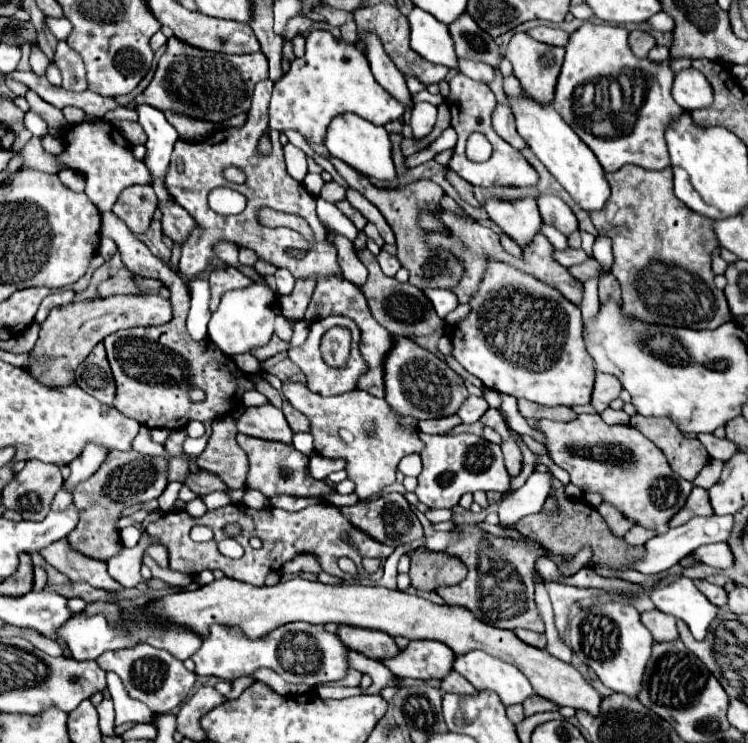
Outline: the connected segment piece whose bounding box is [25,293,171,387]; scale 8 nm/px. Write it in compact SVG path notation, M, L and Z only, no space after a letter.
M155 293L151 295L111 295L95 297L77 303L69 303L51 309L49 317L41 323L39 339L29 351L29 365L25 367L31 377L47 387L67 387L75 383L75 367L91 353L91 349L103 341L109 333L137 325L163 325L171 319L169 299Z

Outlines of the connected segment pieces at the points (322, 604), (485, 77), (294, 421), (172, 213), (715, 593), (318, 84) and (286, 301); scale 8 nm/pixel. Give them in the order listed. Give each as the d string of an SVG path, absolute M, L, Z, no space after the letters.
M223 577L195 591L171 593L161 599L151 599L147 605L143 605L143 615L157 625L175 623L179 627L187 627L199 637L207 637L209 627L215 623L227 627L239 627L245 637L255 639L255 637L265 637L267 633L271 633L273 629L285 623L307 621L307 623L337 623L337 625L375 629L375 631L385 631L391 637L405 637L409 641L431 639L445 643L447 647L453 649L455 655L481 649L501 661L515 665L531 681L535 693L553 701L555 705L585 709L591 715L599 713L601 695L573 665L553 657L547 649L539 649L523 643L513 631L497 629L481 623L465 607L435 605L423 597L401 593L399 589L365 587L355 583L327 585L321 581L307 581L301 577L295 577L285 583L277 583L273 587L253 587L249 583Z
M459 59L459 69L463 75L479 81L479 83L491 83L495 79L495 71L493 67L481 63L481 61L467 61L467 59Z
M285 398L283 399L282 411L293 431L309 431L311 423L307 421L307 417L303 417L303 413L299 413Z
M159 203L163 211L163 235L169 237L173 243L183 245L189 239L189 233L195 231L195 219L177 203Z
M693 579L693 583L699 587L699 591L717 607L725 607L727 605L727 591L719 585L713 585L705 579Z
M311 31L305 41L305 57L291 61L287 75L273 87L269 105L271 129L293 129L309 143L323 143L323 133L327 133L331 117L339 113L355 113L373 125L387 125L401 119L405 107L375 81L367 57L355 45L335 39L329 31Z
M315 277L297 280L297 287L293 289L291 295L279 297L281 313L283 313L289 321L303 321L303 319L305 319L307 305L309 305L309 301L311 301L315 287Z

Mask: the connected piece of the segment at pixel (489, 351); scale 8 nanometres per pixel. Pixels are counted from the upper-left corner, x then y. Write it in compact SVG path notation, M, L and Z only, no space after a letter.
M499 261L489 263L479 291L469 305L473 307L471 315L455 325L455 331L451 333L453 357L469 373L479 377L485 387L517 399L523 397L543 407L589 405L595 383L595 361L591 361L583 341L579 307L569 303L557 289Z

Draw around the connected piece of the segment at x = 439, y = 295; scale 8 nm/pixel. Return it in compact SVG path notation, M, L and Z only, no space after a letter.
M425 289L423 293L431 299L431 303L433 303L435 311L439 313L439 317L445 317L449 311L457 309L457 305L459 305L457 297L451 291L445 291L445 289Z

